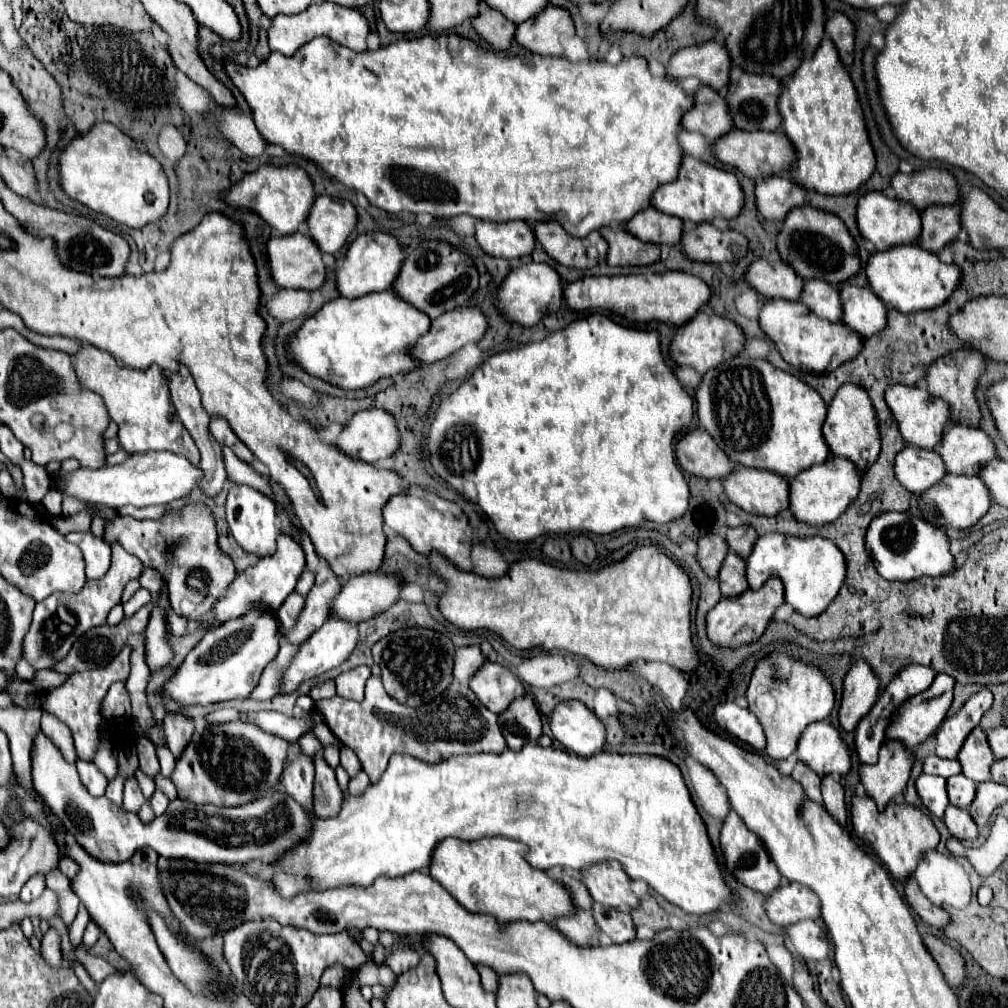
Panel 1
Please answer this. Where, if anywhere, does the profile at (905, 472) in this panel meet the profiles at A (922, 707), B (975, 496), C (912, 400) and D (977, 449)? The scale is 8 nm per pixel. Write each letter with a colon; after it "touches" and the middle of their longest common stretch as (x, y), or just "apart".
A: apart
B: touches (932, 484)
C: touches (919, 447)
D: touches (941, 460)

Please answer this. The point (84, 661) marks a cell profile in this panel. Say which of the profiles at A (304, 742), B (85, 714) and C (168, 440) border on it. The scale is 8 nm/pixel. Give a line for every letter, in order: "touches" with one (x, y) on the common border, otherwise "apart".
A: apart
B: touches (100, 666)
C: apart

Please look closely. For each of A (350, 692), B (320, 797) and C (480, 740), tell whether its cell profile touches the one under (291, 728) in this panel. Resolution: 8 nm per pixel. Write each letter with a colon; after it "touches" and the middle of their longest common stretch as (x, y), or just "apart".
A: apart
B: apart
C: touches (320, 714)

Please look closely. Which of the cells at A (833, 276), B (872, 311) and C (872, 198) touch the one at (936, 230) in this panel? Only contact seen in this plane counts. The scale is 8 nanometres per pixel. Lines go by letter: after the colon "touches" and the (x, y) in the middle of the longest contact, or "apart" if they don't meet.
A: apart
B: apart
C: touches (919, 229)

